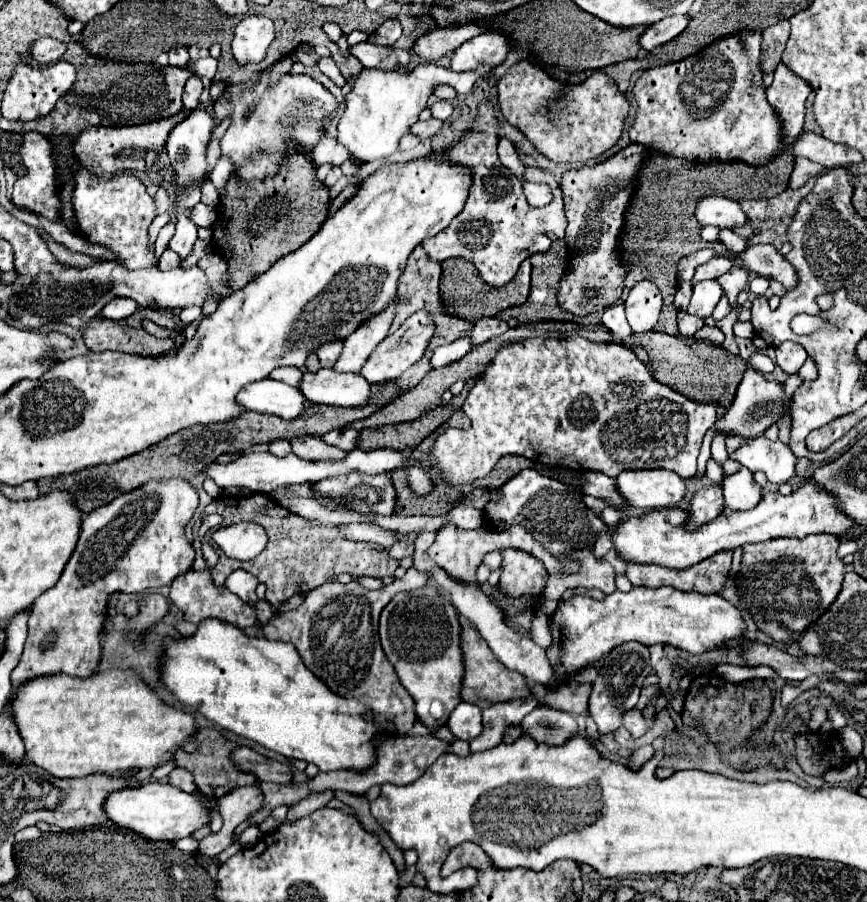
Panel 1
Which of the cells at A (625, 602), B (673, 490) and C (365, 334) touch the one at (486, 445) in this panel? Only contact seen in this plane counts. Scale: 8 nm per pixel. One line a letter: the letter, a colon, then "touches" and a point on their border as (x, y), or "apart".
A: apart
B: touches (652, 469)
C: apart

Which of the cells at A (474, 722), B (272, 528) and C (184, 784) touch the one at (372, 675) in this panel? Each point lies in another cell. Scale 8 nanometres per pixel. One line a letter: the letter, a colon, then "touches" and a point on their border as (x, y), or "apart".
A: apart
B: touches (318, 585)
C: apart

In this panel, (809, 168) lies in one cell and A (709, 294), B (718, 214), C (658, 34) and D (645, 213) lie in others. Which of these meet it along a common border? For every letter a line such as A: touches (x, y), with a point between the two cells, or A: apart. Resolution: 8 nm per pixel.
A: apart
B: apart
C: apart
D: touches (791, 172)

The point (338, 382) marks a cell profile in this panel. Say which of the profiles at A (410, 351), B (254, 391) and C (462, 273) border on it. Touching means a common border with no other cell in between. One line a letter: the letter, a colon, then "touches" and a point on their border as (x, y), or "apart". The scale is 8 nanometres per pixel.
A: touches (364, 378)
B: touches (303, 396)
C: apart

